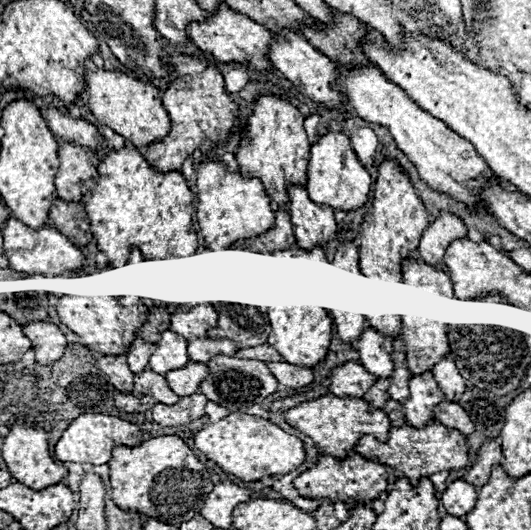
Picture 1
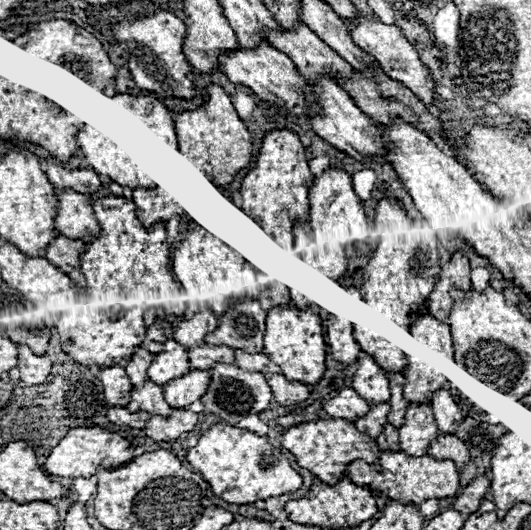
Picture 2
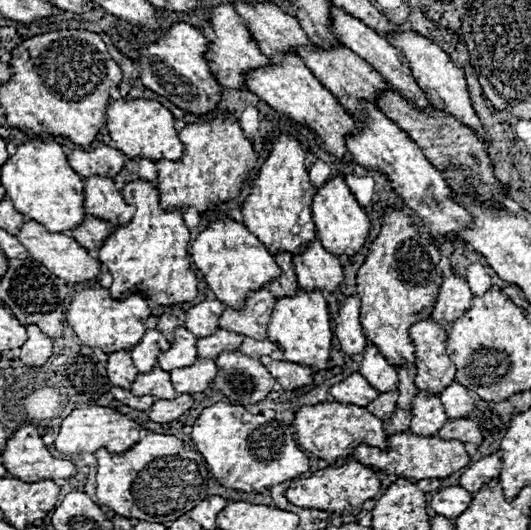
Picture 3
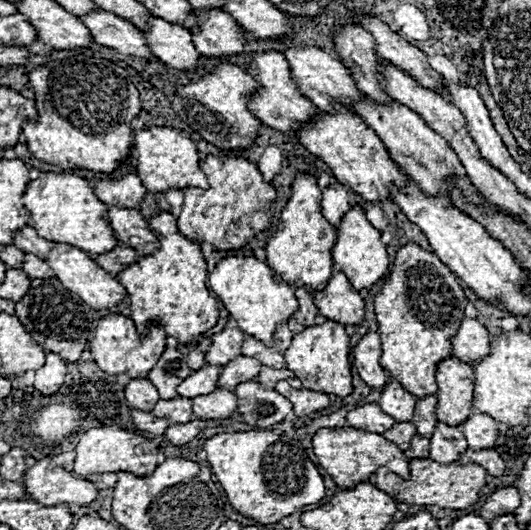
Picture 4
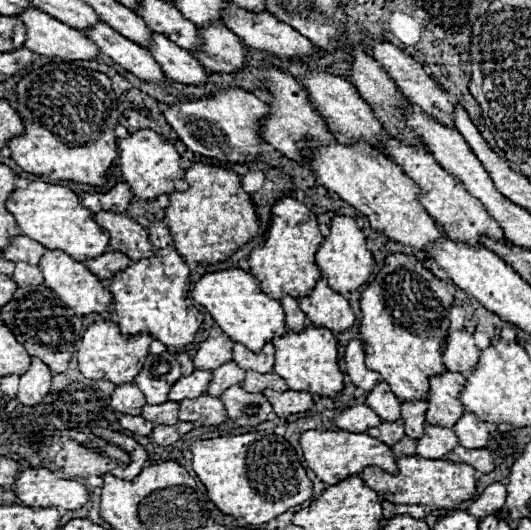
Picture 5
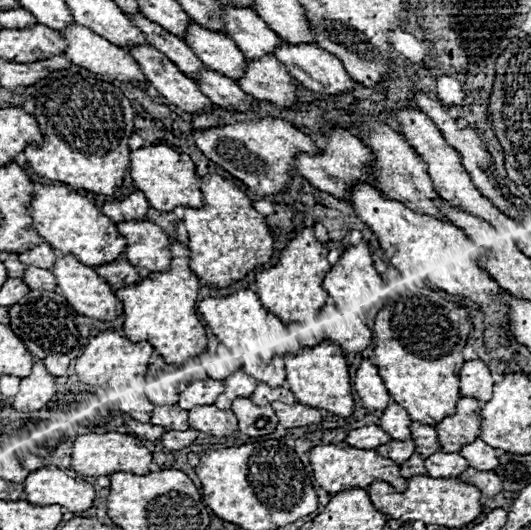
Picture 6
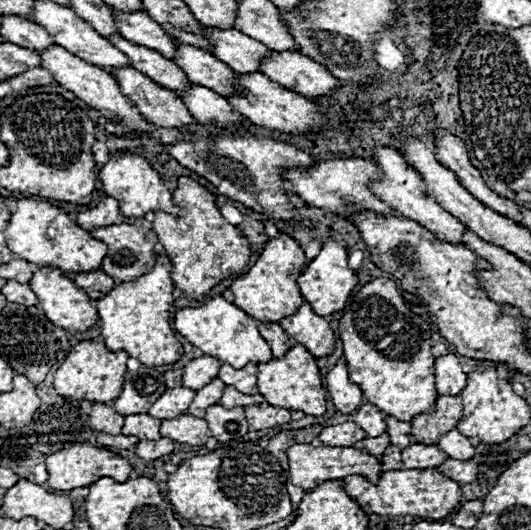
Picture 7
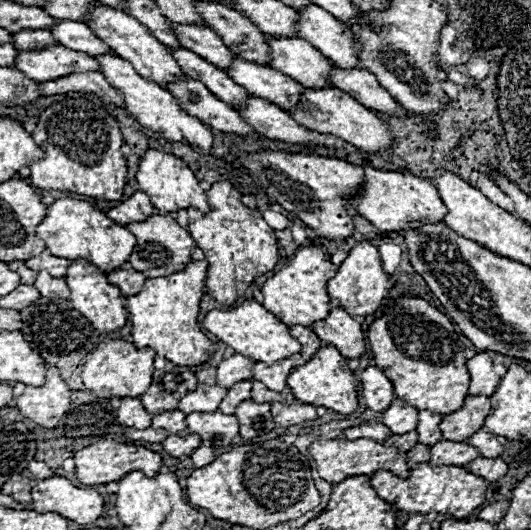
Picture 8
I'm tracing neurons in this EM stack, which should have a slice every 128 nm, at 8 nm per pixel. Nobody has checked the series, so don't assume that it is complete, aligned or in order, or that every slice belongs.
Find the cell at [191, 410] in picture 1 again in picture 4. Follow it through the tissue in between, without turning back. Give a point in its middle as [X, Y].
[179, 434]

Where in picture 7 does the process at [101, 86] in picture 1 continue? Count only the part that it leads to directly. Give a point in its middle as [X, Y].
[133, 181]

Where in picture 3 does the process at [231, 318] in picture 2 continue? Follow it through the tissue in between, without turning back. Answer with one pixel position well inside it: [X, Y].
[251, 323]

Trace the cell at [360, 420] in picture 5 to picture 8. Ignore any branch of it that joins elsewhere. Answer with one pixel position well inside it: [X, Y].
[376, 431]

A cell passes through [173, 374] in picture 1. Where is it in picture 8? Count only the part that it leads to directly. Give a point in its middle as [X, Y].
[218, 430]

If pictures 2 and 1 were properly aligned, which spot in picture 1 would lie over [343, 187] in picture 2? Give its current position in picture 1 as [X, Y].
[344, 164]

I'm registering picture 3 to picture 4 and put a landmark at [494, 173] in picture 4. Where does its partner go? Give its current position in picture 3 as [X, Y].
[477, 151]

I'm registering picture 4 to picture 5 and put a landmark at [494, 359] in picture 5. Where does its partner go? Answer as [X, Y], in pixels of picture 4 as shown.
[511, 367]

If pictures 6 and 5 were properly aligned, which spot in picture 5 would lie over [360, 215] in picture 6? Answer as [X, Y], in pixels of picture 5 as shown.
[352, 199]

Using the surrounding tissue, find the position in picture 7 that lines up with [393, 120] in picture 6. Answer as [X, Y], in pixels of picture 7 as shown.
[352, 108]

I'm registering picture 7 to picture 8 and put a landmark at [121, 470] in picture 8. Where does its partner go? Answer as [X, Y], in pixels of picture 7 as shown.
[96, 478]

